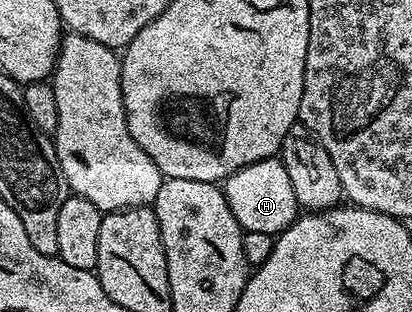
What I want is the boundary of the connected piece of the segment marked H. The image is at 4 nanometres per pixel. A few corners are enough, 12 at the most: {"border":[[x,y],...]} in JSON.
{"border":[[277,156],[240,167],[224,192],[244,231],[283,233],[300,215]]}

